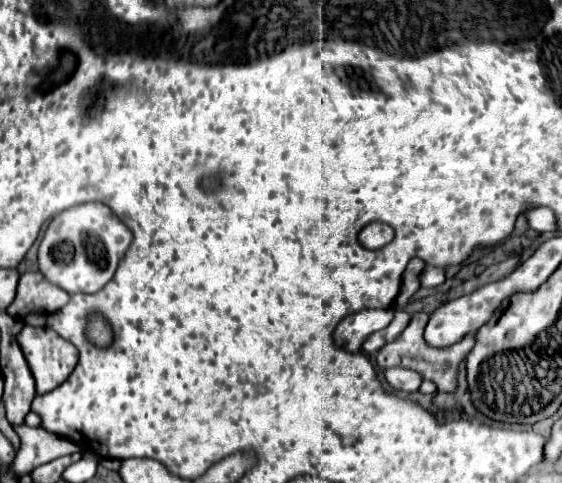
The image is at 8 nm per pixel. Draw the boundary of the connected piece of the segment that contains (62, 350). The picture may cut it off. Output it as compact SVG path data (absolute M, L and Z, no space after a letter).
M43 314L27 316L23 322L29 326L23 326L23 330L17 334L17 344L21 344L21 352L25 352L25 356L27 356L25 360L29 364L29 370L33 372L37 394L47 394L49 390L55 390L59 384L63 384L67 380L67 376L73 372L73 368L79 360L79 352L71 342L61 338L55 330L33 328L33 326L45 326L47 318Z

